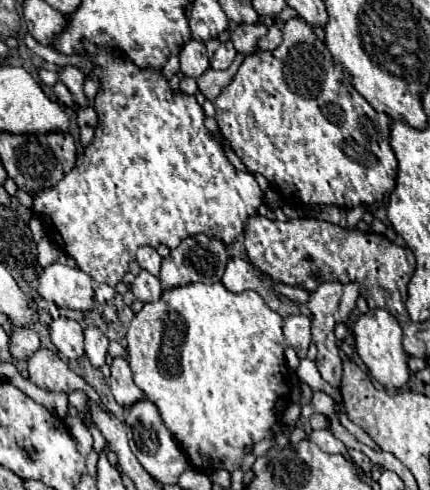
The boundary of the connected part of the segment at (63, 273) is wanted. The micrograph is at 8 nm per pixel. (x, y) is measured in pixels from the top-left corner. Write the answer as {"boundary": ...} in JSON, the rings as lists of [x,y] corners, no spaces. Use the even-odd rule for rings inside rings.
{"boundary":[[[60,262],[42,270],[38,294],[56,306],[68,306],[72,310],[88,310],[94,304],[92,278],[82,270]]]}

